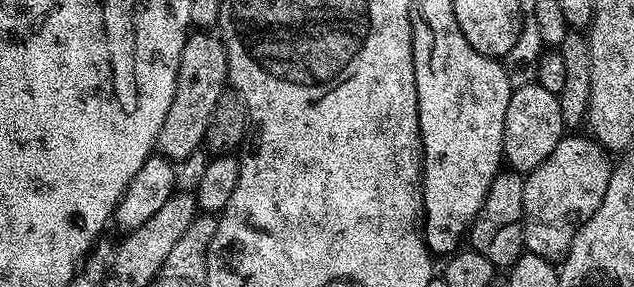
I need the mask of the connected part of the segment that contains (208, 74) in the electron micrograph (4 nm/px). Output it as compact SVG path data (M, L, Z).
M205 29L194 30L183 45L175 97L171 101L171 109L167 109L163 129L159 129L157 147L160 154L170 161L180 161L199 150L205 141L211 113L215 113L215 105L228 83L229 62L220 34Z

